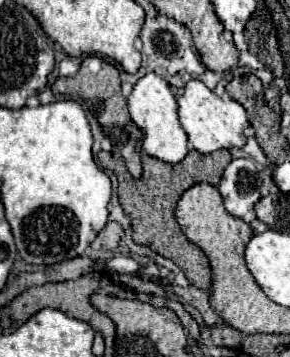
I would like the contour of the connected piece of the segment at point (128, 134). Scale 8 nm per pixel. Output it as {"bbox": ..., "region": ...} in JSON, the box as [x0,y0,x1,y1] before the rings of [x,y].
{"bbox":[53,57,143,179],"region":[[[85,57],[79,73],[81,75],[75,75],[75,77],[59,77],[53,83],[53,93],[55,95],[59,95],[59,93],[61,95],[77,95],[77,97],[89,101],[91,105],[99,107],[99,113],[97,113],[99,125],[103,127],[103,131],[107,131],[107,137],[111,139],[111,143],[115,143],[119,147],[129,173],[135,179],[139,179],[143,173],[143,169],[141,169],[141,139],[143,139],[143,135],[137,129],[137,125],[131,121],[129,111],[127,111],[127,99],[121,95],[121,77],[119,77],[121,73],[101,57]]]}

